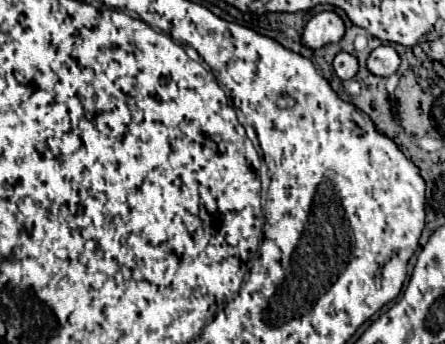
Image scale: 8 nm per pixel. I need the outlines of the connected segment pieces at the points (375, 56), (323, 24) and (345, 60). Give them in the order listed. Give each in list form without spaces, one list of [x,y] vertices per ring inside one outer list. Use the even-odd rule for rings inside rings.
[[[379,45],[377,49],[371,51],[369,59],[367,59],[367,67],[373,75],[379,75],[379,77],[389,77],[393,75],[401,65],[401,59],[399,59],[399,53],[395,51],[395,47],[391,45]]]
[[[335,11],[317,13],[303,31],[303,43],[311,49],[319,49],[327,43],[335,43],[345,35],[345,23]]]
[[[339,51],[333,59],[333,67],[339,79],[353,79],[359,73],[359,61],[351,53]]]

